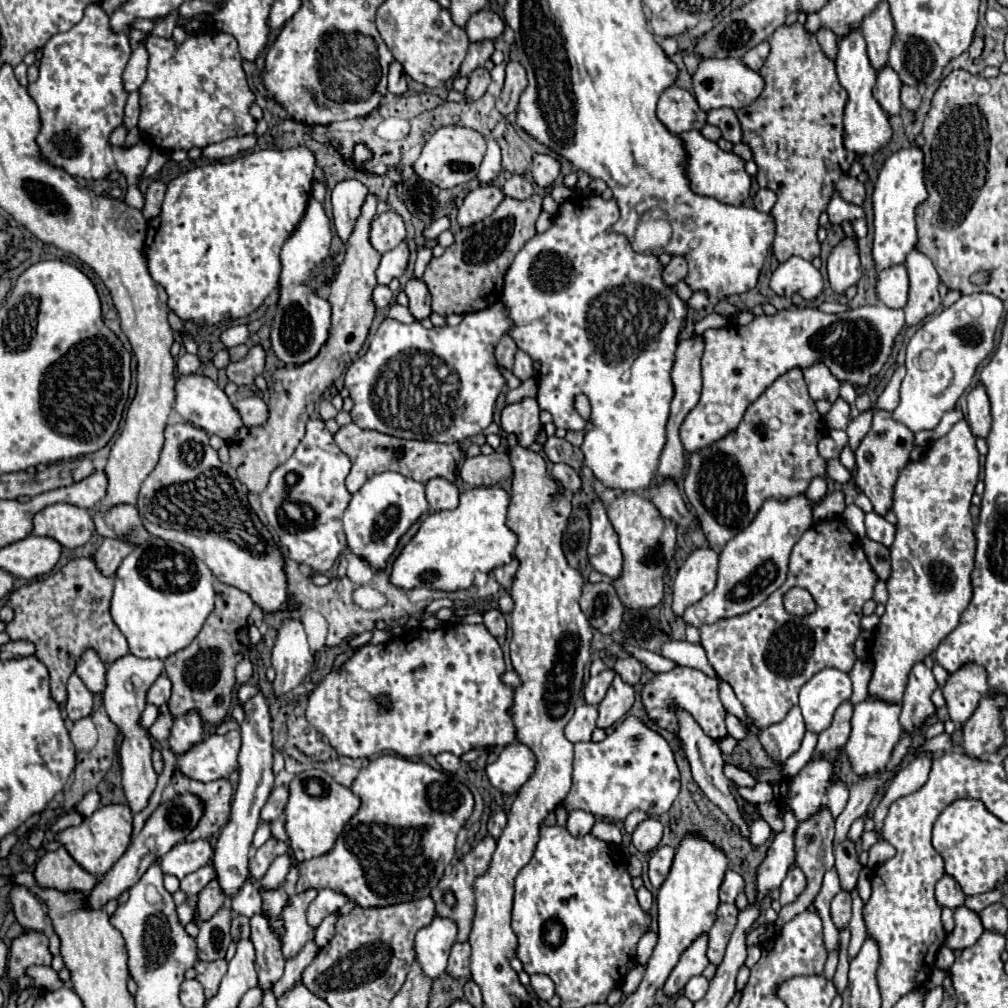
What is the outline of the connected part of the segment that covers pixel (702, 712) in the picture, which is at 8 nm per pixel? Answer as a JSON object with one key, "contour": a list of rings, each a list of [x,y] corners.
{"contour":[[[675,666],[669,672],[655,674],[643,686],[641,702],[643,702],[643,708],[645,708],[647,716],[659,728],[665,728],[675,736],[677,736],[677,716],[673,716],[673,712],[669,712],[669,704],[677,704],[677,708],[685,708],[685,712],[689,712],[697,720],[697,724],[701,724],[701,730],[717,742],[717,740],[727,736],[727,726],[725,726],[727,710],[725,710],[725,706],[719,698],[719,684],[721,684],[719,676],[707,676],[703,672],[697,672],[695,668]]]}

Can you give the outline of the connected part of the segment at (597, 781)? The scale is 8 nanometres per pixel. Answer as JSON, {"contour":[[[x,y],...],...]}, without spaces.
{"contour":[[[627,716],[613,730],[609,730],[607,738],[599,744],[595,742],[574,744],[574,754],[573,788],[563,800],[563,806],[567,810],[581,808],[585,812],[591,812],[597,820],[619,822],[619,820],[625,820],[625,816],[633,810],[643,810],[649,816],[661,816],[671,808],[671,804],[679,794],[679,770],[669,744],[665,742],[665,738],[649,730],[641,720],[633,716]]]}

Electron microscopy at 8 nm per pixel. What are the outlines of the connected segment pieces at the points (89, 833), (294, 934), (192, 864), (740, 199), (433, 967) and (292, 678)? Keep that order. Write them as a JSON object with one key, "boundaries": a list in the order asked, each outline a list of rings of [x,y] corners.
{"boundaries":[[[[107,804],[99,808],[93,816],[83,818],[83,822],[75,828],[67,828],[61,834],[57,834],[57,840],[67,848],[67,852],[73,856],[73,860],[85,868],[89,874],[101,878],[113,864],[125,854],[127,846],[131,844],[133,834],[133,812],[127,804]]],[[[307,888],[305,892],[289,896],[283,908],[283,922],[285,922],[285,936],[283,936],[283,956],[291,960],[301,952],[301,948],[315,938],[315,928],[307,924],[307,906],[319,894],[317,888]]],[[[207,840],[181,842],[161,858],[161,870],[183,880],[187,874],[205,866],[213,856],[213,848]]],[[[699,130],[681,132],[679,138],[683,140],[683,148],[687,154],[685,164],[687,164],[689,186],[695,194],[709,196],[709,198],[715,198],[723,204],[733,204],[733,206],[739,206],[749,198],[751,178],[745,172],[745,162],[739,156],[735,156],[733,152],[723,152],[715,142],[705,140]]],[[[435,916],[433,922],[421,928],[415,936],[415,954],[429,978],[437,978],[447,968],[451,946],[457,940],[457,924],[445,916]]],[[[287,620],[277,632],[273,646],[273,668],[277,678],[273,680],[273,692],[277,698],[297,688],[315,668],[315,656],[309,650],[303,624]]]]}

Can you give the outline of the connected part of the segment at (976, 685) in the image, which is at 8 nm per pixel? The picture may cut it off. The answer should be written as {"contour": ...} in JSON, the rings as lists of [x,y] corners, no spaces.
{"contour":[[[963,664],[957,672],[949,674],[941,690],[951,720],[963,724],[975,712],[979,700],[989,692],[987,672],[979,664]]]}

